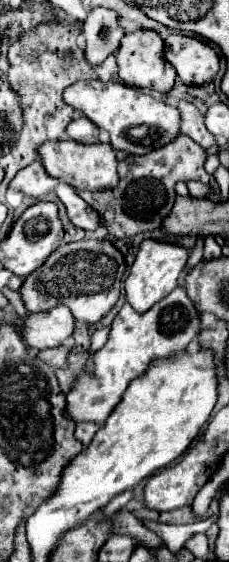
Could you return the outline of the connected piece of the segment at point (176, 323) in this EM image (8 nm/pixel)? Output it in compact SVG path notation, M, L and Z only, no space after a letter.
M178 286L172 294L162 298L154 308L148 312L136 312L130 304L124 304L118 316L112 322L112 330L108 342L102 350L94 354L94 372L88 376L86 372L78 378L70 394L66 396L68 402L68 416L74 422L92 420L96 424L104 422L122 394L130 386L134 376L146 372L146 368L156 358L170 358L178 352L184 352L186 346L200 334L200 312L194 308L194 302L188 298L186 288Z

